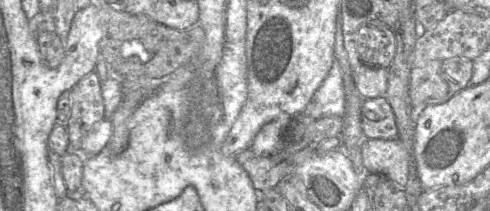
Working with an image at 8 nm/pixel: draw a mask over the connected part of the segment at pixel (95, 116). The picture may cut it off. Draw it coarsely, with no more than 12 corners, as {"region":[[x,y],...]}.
{"region":[[96,71],[72,88],[66,121],[69,148],[106,118]]}

